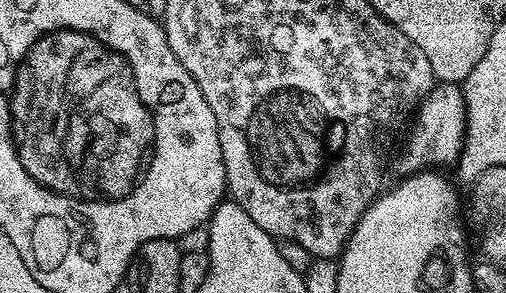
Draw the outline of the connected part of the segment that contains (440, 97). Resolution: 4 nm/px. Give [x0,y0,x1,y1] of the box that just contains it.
[396,84,465,176]

